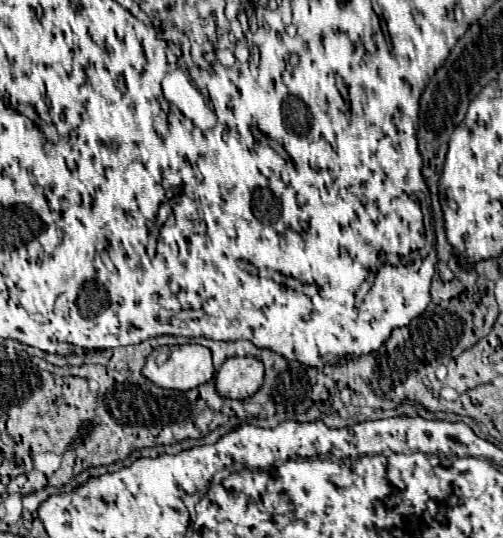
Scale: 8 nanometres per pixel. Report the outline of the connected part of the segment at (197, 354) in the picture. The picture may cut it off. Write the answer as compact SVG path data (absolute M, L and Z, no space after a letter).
M158 346L146 360L144 376L160 388L192 390L214 376L212 354L206 346Z

